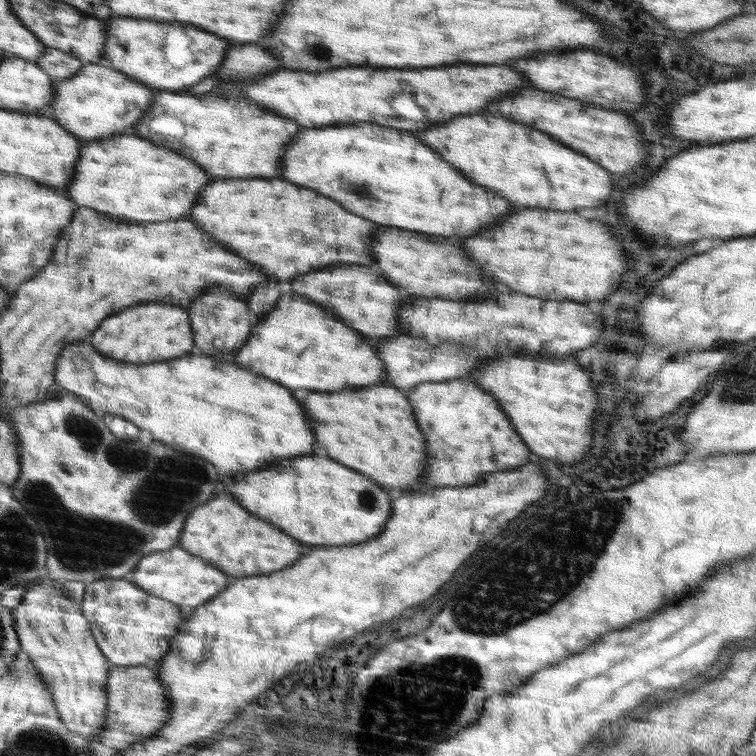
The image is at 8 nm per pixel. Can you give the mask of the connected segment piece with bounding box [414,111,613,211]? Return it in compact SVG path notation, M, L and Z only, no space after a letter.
M497 112L459 115L448 123L414 133L429 148L436 148L438 156L464 172L464 177L500 192L516 204L576 211L577 208L597 208L612 201L613 173L608 169L540 129L514 122Z

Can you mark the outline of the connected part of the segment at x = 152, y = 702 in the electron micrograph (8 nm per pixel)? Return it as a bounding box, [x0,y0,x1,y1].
[98,666,171,751]

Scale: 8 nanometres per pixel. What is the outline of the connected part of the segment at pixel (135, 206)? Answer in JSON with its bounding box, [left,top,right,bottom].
[64,132,216,224]

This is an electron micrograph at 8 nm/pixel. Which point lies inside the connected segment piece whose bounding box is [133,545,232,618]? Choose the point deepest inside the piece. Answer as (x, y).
(176, 575)

